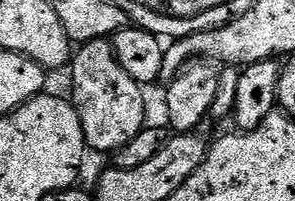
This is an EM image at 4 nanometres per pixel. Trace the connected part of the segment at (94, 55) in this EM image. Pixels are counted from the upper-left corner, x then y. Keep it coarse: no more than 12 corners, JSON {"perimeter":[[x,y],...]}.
{"perimeter":[[110,41],[69,63],[83,140],[114,152],[143,131],[144,87]]}

